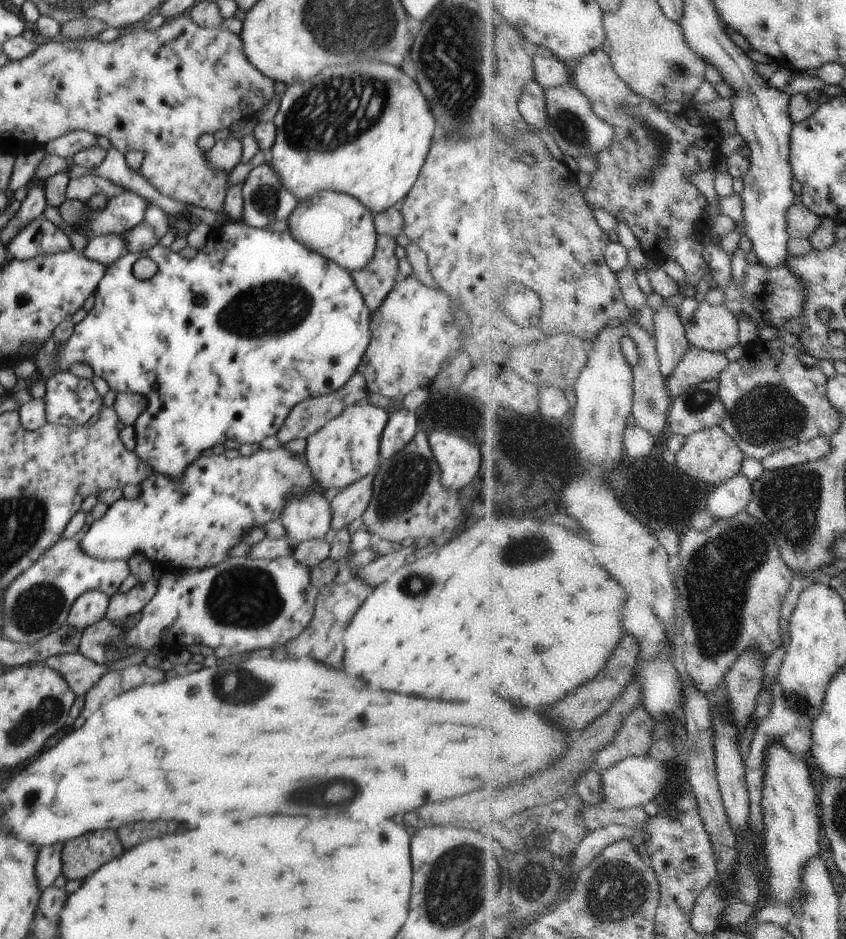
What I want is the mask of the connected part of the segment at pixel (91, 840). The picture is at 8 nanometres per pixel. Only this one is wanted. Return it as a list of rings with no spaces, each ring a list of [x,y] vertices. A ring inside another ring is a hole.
[[[98,830],[63,843],[62,872],[67,880],[92,876],[103,864],[124,852],[114,830]]]

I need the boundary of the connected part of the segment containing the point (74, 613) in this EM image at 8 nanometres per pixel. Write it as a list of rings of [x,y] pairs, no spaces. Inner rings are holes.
[[[101,591],[84,592],[70,608],[67,624],[74,628],[84,629],[100,622],[106,617],[110,598]]]

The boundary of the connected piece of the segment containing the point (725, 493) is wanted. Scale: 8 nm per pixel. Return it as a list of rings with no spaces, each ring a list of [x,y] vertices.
[[[743,472],[717,487],[709,500],[709,510],[717,520],[730,520],[746,512],[755,499],[755,483]]]

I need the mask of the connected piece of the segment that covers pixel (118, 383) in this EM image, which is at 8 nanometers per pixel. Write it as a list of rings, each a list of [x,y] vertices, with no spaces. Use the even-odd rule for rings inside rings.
[[[232,221],[219,228],[212,228],[208,241],[194,258],[183,258],[179,253],[165,248],[157,243],[153,248],[143,252],[125,252],[110,265],[96,291],[94,308],[88,316],[76,324],[73,334],[64,347],[58,347],[52,338],[48,340],[36,353],[33,362],[43,376],[67,371],[72,364],[83,363],[92,368],[93,375],[103,378],[111,390],[118,393],[137,393],[148,400],[148,407],[133,425],[135,429],[137,456],[144,460],[153,473],[160,473],[173,479],[180,477],[184,470],[198,459],[204,450],[210,450],[216,444],[223,444],[228,440],[236,440],[240,445],[260,444],[264,439],[276,436],[284,425],[290,412],[304,400],[331,394],[344,387],[348,380],[357,372],[359,363],[364,357],[372,334],[369,328],[371,311],[366,307],[362,294],[358,291],[350,272],[341,268],[324,256],[310,251],[286,232],[270,232],[270,230],[250,227],[243,221]],[[148,257],[158,265],[158,272],[150,280],[137,280],[133,276],[133,264],[140,258]]]

